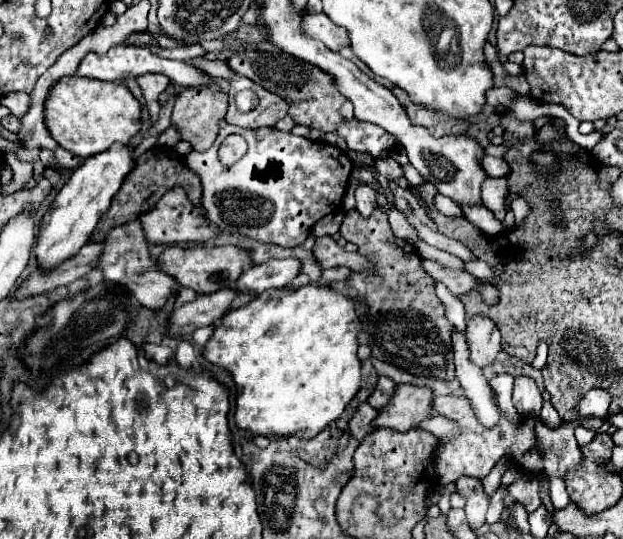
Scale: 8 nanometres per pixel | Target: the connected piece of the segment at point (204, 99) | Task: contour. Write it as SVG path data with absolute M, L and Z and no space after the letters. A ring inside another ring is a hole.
M185 89L175 101L173 125L181 129L181 139L189 141L193 149L205 151L219 133L217 121L225 117L227 105L227 93L221 89Z

